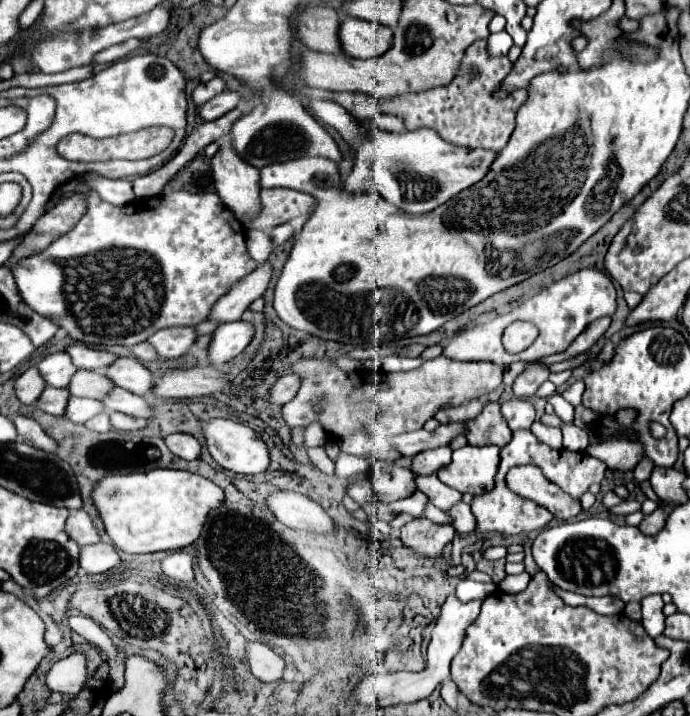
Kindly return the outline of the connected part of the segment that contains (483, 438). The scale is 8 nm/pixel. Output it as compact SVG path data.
M487 401L483 411L475 419L465 421L465 437L471 445L505 447L505 441L511 439L511 431L501 417L499 403Z

